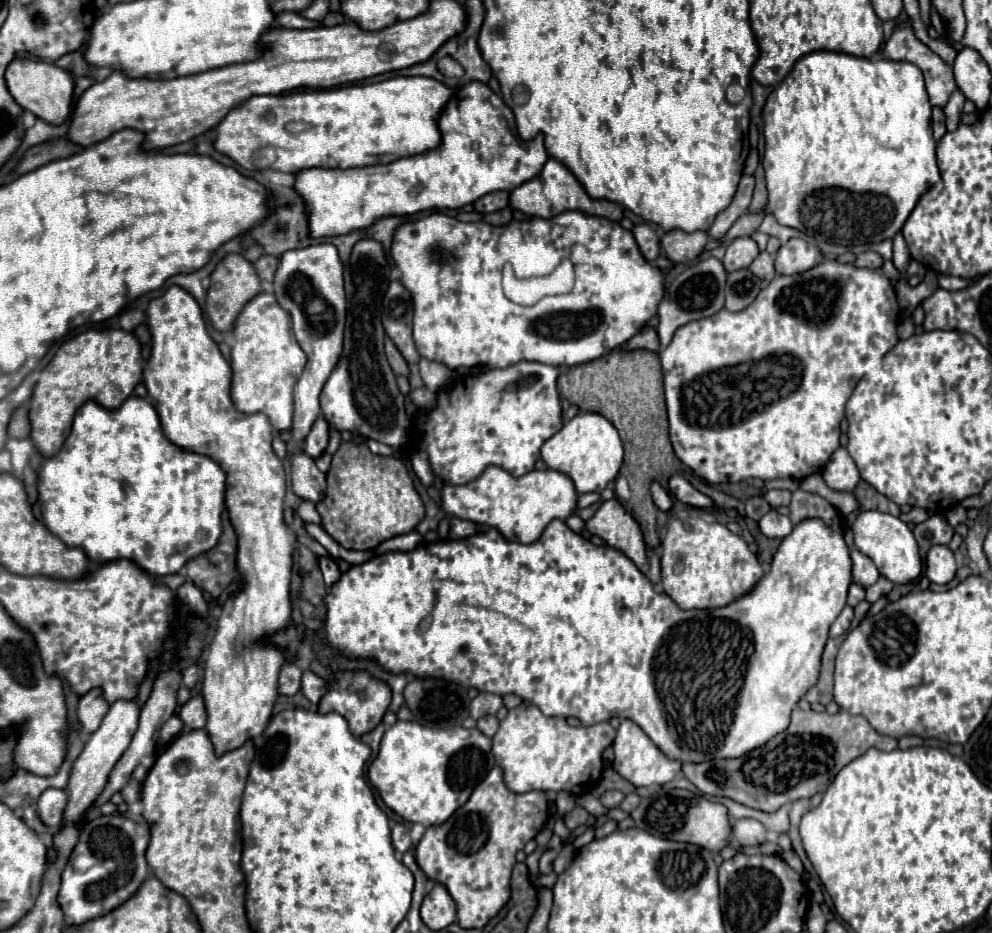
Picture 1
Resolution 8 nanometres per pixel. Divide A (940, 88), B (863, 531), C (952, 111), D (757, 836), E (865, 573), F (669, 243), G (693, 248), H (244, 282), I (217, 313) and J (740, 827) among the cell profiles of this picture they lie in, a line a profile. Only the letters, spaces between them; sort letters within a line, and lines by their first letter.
A
B
C
D J
E
F G
H I

